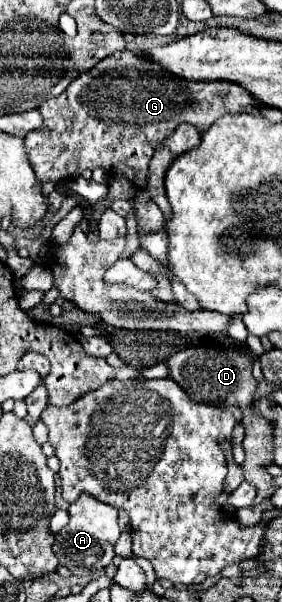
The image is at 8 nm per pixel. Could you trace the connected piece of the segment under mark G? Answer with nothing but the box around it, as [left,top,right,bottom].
[25,50,257,188]

